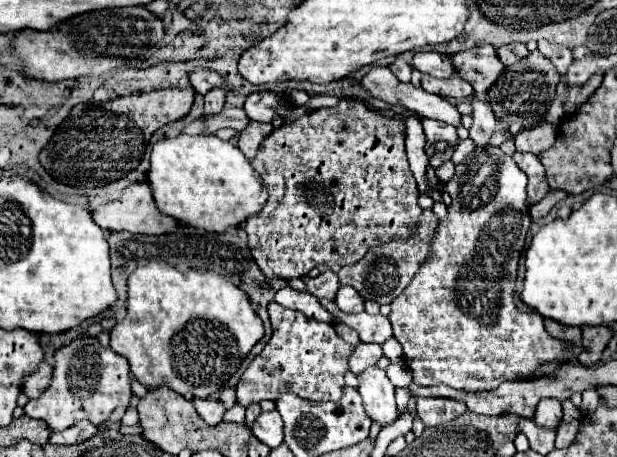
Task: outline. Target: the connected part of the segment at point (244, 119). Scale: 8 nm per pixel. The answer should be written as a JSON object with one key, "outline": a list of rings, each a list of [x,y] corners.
{"outline":[[[225,107],[223,113],[215,115],[215,119],[203,119],[203,121],[205,121],[207,133],[215,133],[221,127],[231,127],[235,131],[243,131],[251,123],[251,119],[247,117],[247,113],[243,109],[229,109],[229,107]]]}

